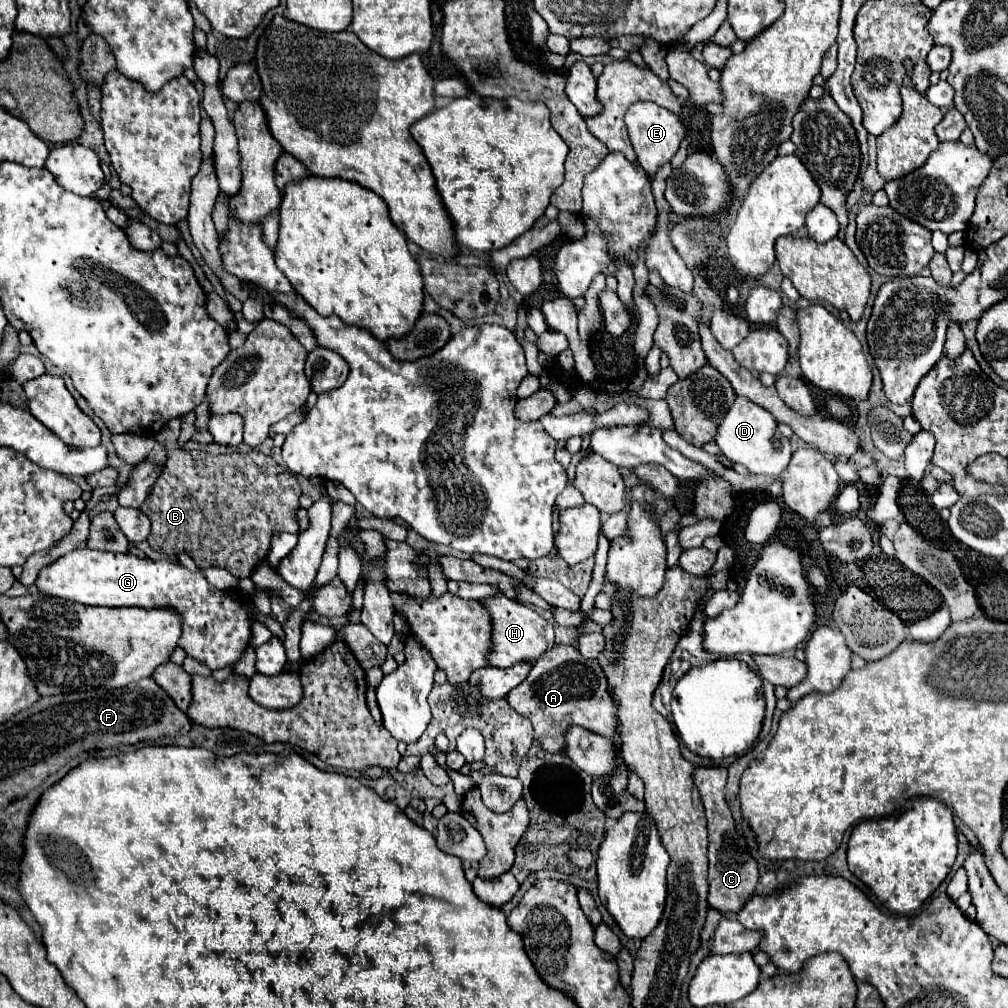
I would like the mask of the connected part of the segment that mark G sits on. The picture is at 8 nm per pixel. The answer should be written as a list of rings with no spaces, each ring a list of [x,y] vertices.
[[[79,547],[41,569],[35,585],[41,593],[83,605],[143,609],[171,607],[181,617],[183,631],[179,637],[179,647],[183,647],[189,657],[207,665],[211,671],[235,665],[251,639],[253,617],[249,617],[241,605],[245,595],[239,589],[217,589],[205,579],[203,569],[189,571],[177,561],[153,561],[139,559],[131,553],[109,553]]]

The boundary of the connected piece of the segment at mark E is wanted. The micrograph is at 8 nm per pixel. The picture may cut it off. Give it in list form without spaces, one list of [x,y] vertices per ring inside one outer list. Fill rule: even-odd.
[[[635,103],[627,109],[625,113],[625,125],[633,143],[633,149],[637,153],[637,161],[639,165],[647,171],[647,175],[655,175],[655,171],[669,163],[671,157],[677,153],[683,137],[685,137],[685,127],[681,125],[679,117],[655,103]]]

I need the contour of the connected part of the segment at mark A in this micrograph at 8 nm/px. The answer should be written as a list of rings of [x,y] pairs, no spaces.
[[[553,645],[541,661],[535,661],[527,679],[509,691],[509,705],[529,717],[535,737],[547,753],[565,753],[565,733],[569,727],[579,725],[603,737],[615,737],[619,729],[617,701],[607,691],[607,679],[597,661],[581,657],[575,645]]]

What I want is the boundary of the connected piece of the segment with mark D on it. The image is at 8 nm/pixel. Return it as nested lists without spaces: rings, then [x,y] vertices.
[[[745,397],[735,399],[733,407],[719,425],[715,441],[729,461],[745,465],[751,473],[779,475],[791,461],[789,439],[783,437],[781,431],[777,429],[777,421],[773,419],[773,415]]]

